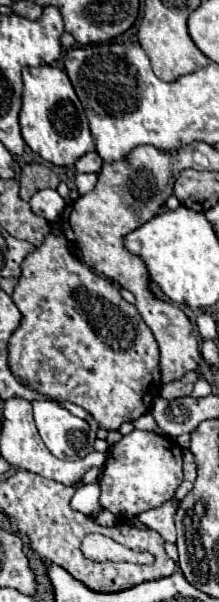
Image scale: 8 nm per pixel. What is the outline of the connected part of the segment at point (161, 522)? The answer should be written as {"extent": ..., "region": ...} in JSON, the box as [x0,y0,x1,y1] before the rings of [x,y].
{"extent":[136,500,178,542],"region":[[[170,500],[166,504],[162,504],[160,508],[154,510],[146,510],[142,514],[136,516],[136,520],[140,520],[142,524],[146,524],[148,528],[156,530],[164,542],[176,542],[176,530],[174,530],[174,510],[178,508],[176,500]]]}

